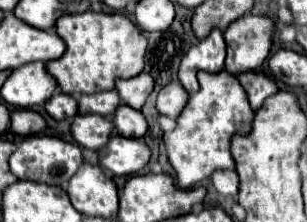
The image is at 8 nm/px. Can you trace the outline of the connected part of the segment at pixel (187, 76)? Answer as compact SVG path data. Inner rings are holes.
M213 29L209 37L193 45L181 59L179 81L187 93L197 93L199 91L197 71L203 69L209 73L219 73L223 69L223 63L225 63L223 33L219 29Z

